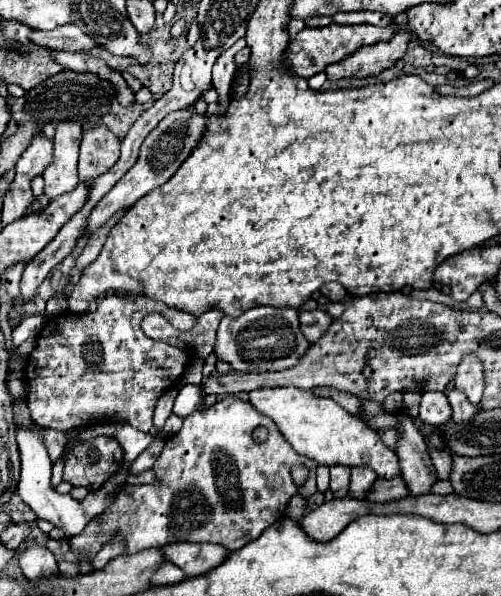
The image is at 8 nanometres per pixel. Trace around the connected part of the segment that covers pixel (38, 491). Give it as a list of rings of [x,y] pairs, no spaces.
[[[16,426],[16,440],[18,440],[18,450],[20,450],[20,462],[22,462],[22,474],[20,474],[20,482],[18,482],[18,494],[20,498],[36,512],[38,518],[52,522],[56,528],[62,528],[66,534],[76,536],[84,530],[84,526],[100,512],[104,512],[104,508],[110,504],[112,500],[112,492],[90,492],[86,496],[84,502],[74,500],[70,494],[58,494],[52,484],[50,484],[50,476],[52,476],[52,462],[50,456],[46,452],[44,446],[44,438],[24,426]]]

